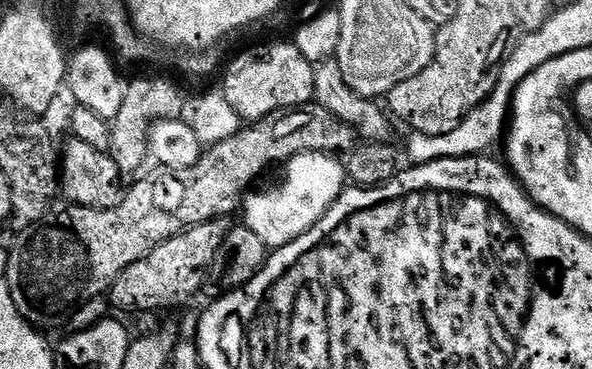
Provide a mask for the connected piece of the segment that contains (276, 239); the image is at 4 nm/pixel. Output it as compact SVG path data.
M300 153L284 162L284 169L285 178L274 189L250 192L243 201L244 225L255 231L270 250L282 249L315 227L317 220L337 201L337 196L347 185L344 164L327 153Z

